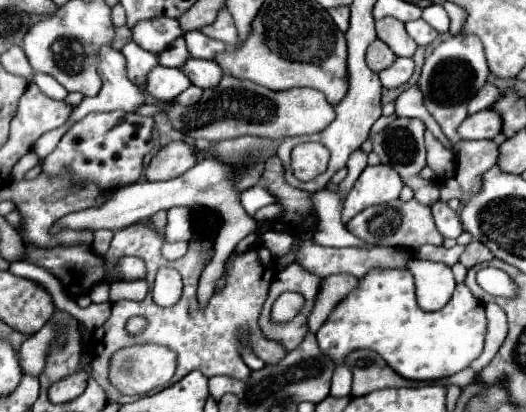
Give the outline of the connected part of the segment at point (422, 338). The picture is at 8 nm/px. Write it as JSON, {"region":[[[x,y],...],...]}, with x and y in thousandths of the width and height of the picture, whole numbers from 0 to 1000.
{"region":[[[711,655],[696,675],[681,684],[681,699],[654,723],[616,791],[605,801],[605,840],[608,850],[635,874],[639,896],[633,905],[627,959],[665,961],[669,934],[669,903],[656,886],[654,871],[673,850],[715,850],[745,898],[776,922],[837,922],[852,917],[867,903],[878,903],[905,874],[920,850],[920,816],[924,816],[924,762],[920,738],[897,718],[886,689],[871,689],[856,733],[829,757],[810,757],[791,738],[787,714],[787,670],[779,655]]]}

